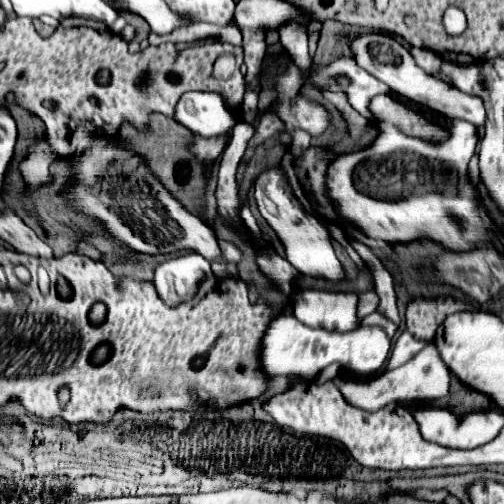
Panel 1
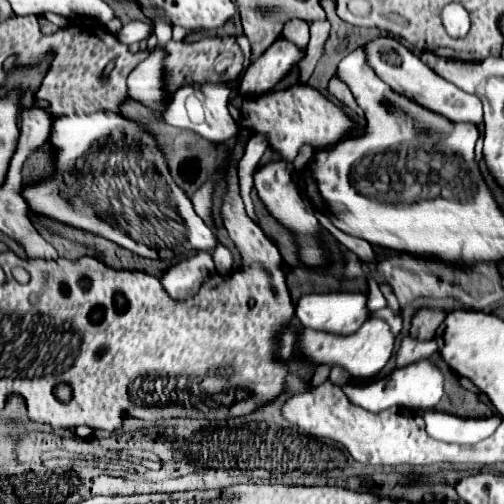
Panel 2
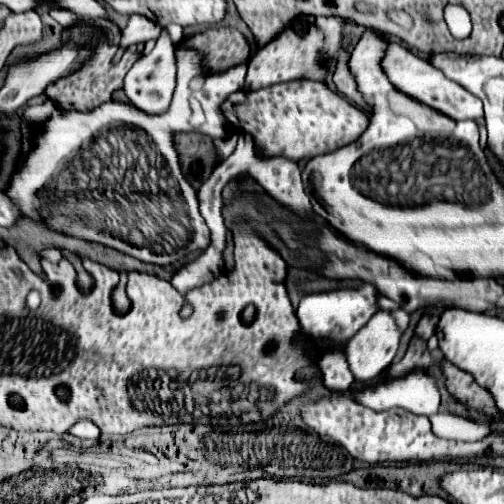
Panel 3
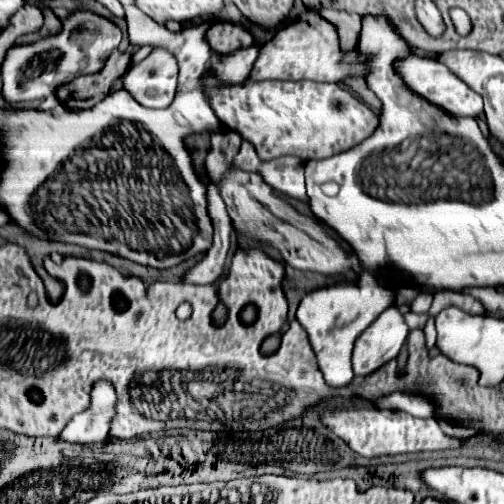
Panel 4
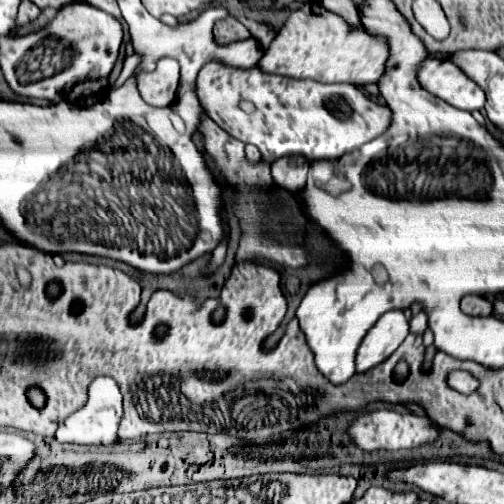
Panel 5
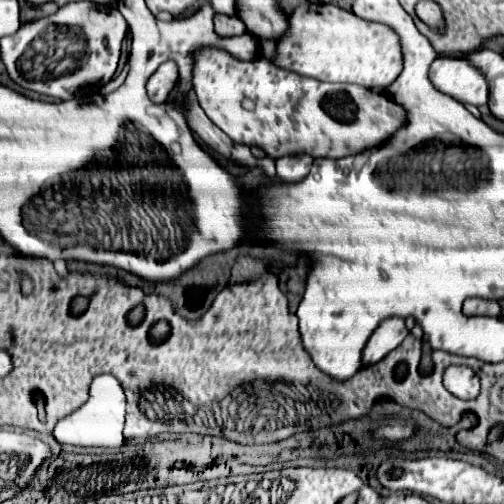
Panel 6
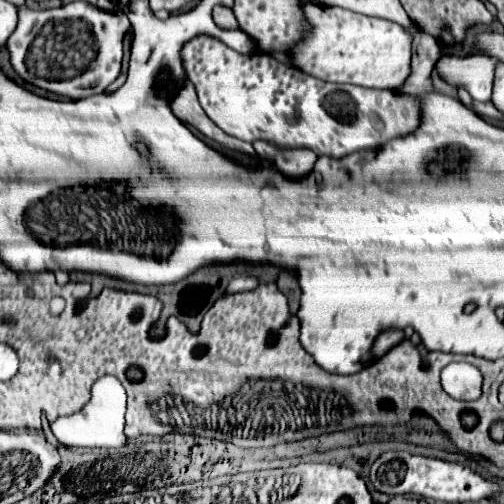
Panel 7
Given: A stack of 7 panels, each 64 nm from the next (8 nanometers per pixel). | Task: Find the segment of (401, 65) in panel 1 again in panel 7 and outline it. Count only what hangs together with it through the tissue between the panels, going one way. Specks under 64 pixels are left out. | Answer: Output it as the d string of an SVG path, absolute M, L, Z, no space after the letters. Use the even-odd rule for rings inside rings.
M442 56L438 60L438 72L452 86L464 86L474 100L488 102L492 96L494 70L500 60L494 56Z

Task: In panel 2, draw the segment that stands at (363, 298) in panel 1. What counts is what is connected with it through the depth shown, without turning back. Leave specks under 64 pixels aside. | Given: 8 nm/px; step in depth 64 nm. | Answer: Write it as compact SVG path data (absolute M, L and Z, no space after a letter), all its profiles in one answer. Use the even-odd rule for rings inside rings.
M367 274L367 284L368 308L370 308L370 312L376 312L376 310L380 310L380 308L386 306L386 298L384 298L384 294L380 292L380 288L378 288L378 284L376 284L371 274Z

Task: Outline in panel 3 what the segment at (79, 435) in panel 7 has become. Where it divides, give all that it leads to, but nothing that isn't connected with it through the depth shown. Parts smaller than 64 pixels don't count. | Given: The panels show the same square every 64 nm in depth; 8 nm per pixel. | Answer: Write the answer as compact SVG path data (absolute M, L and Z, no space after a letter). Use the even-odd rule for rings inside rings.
M80 418L70 430L68 434L82 438L82 440L98 440L100 438L100 428L90 420L90 418Z

